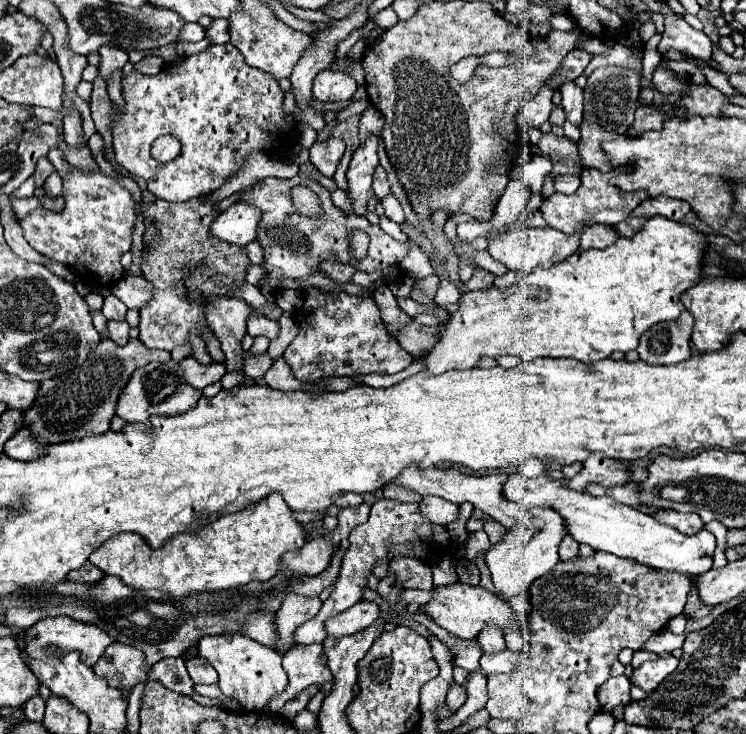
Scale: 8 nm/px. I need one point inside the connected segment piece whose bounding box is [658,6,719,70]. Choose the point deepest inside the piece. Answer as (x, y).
(678, 34)

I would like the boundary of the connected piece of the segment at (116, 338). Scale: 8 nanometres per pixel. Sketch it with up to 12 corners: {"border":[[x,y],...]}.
{"border":[[107,322],[107,334],[119,346],[129,340],[129,324]]}

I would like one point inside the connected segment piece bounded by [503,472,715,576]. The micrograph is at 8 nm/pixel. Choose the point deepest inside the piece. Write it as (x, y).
(606, 525)

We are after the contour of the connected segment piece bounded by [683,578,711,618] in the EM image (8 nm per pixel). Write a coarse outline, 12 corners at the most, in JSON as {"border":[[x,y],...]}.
{"border":[[695,578],[693,590],[687,596],[683,614],[691,618],[703,618],[711,608],[699,604],[699,596],[695,596]]}

